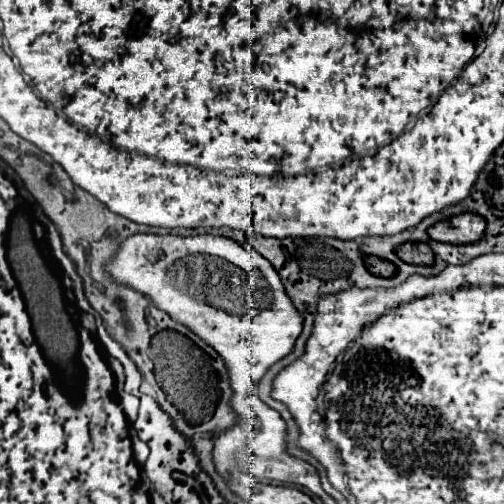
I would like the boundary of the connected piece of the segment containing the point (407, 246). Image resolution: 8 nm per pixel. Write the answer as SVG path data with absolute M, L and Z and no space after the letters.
M403 243L395 249L397 257L405 263L413 263L413 265L433 265L435 257L433 251L427 243Z

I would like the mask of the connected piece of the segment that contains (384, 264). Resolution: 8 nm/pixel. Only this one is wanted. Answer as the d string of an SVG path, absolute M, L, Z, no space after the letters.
M374 256L367 257L368 270L375 276L389 278L396 273L396 267L390 261L380 259Z

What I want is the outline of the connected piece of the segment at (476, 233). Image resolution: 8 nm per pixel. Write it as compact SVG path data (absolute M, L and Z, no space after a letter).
M459 213L427 229L427 235L431 239L453 245L475 243L477 239L483 237L483 233L485 233L485 221L479 213Z

